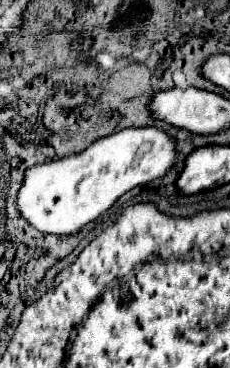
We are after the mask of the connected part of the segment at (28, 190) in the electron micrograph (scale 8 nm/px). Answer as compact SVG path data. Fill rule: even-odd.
M155 127L123 129L95 141L83 153L27 169L17 207L41 233L73 235L107 213L119 197L165 177L173 167L177 167L177 143L171 135Z

